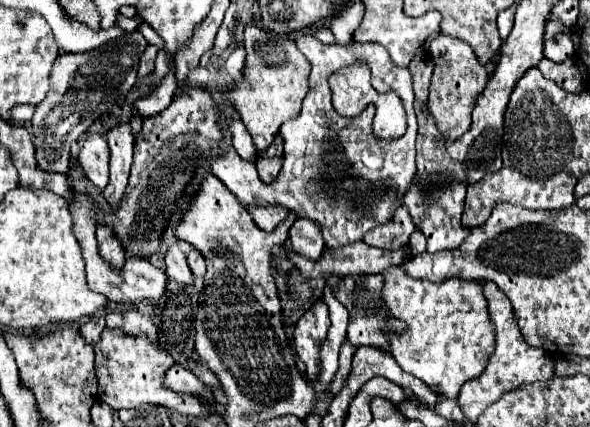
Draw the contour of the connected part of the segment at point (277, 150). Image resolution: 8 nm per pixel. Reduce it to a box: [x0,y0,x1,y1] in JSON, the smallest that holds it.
[258,134,283,157]

